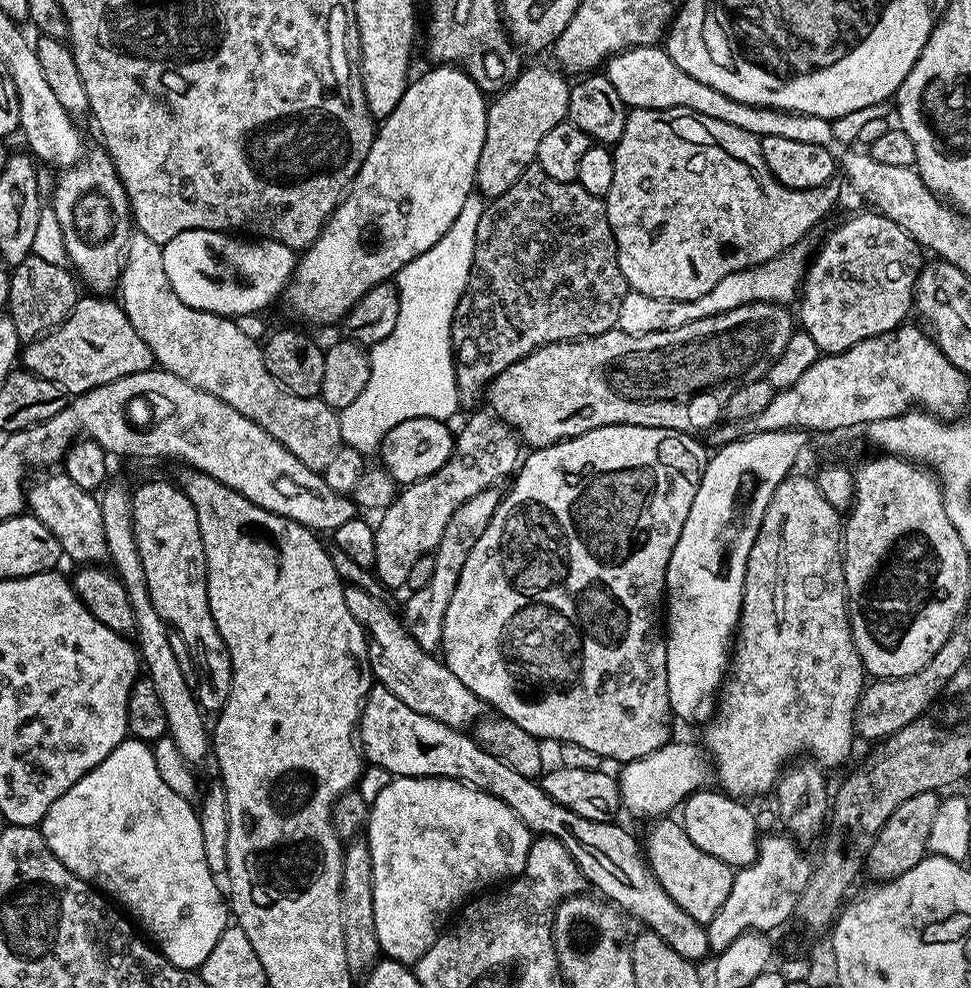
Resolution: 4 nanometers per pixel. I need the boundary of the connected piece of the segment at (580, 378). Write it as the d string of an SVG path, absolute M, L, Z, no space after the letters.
M754 302L746 306L738 306L729 312L723 312L710 318L698 318L686 326L677 328L667 328L661 332L647 332L641 336L626 334L619 330L603 332L597 336L586 336L578 340L563 340L542 346L534 350L529 356L524 356L512 366L506 366L502 374L498 374L488 385L486 389L486 400L488 396L487 407L492 415L497 416L499 420L504 421L509 428L518 433L519 439L523 441L529 449L545 448L551 444L556 444L560 440L569 440L575 436L586 434L586 430L598 430L598 426L610 426L611 424L633 424L634 426L646 426L647 428L673 428L679 432L689 434L700 434L700 431L711 429L713 426L721 423L724 416L724 407L734 394L746 382L754 382L767 377L770 366L786 350L786 342L790 342L794 331L794 316L788 313L789 309L783 304L767 304L766 302Z

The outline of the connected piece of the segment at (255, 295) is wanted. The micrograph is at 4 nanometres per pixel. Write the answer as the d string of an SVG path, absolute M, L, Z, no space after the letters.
M186 230L170 238L163 244L162 266L166 270L166 278L170 278L170 286L186 306L194 306L203 312L213 312L219 316L241 318L251 312L260 312L268 308L276 299L281 299L287 289L292 272L296 269L297 253L282 242L263 238L241 238L236 234L215 232L214 230Z

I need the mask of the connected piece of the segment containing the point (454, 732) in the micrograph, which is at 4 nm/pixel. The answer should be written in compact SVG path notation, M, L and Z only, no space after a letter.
M376 682L368 691L368 697L364 699L364 706L360 709L358 747L363 759L369 765L377 764L378 767L385 768L389 772L387 774L389 777L438 776L442 780L461 780L464 784L480 788L494 798L506 802L506 806L510 806L510 810L514 810L514 814L518 814L518 818L522 818L522 822L528 827L529 832L558 838L558 842L562 842L562 846L566 846L566 850L570 850L570 858L574 858L585 881L591 887L593 884L597 888L595 891L605 901L611 902L617 909L627 913L629 917L631 917L630 915L637 916L644 923L641 925L647 931L660 935L670 947L678 950L678 954L682 954L682 958L700 962L704 955L709 955L707 927L701 921L690 918L690 914L686 914L686 910L682 910L682 906L678 906L678 902L674 902L674 898L670 898L670 894L664 892L663 886L656 881L656 877L649 869L645 853L642 851L641 841L639 844L620 825L620 822L611 824L594 822L566 810L566 806L554 802L554 798L547 796L533 777L518 774L514 770L510 770L510 766L506 766L506 762L498 762L498 758L486 754L486 750L482 750L482 746L476 743L467 731L446 726L426 714L418 714L418 710L410 710L410 706L406 706L406 702L402 702L402 698L398 698L389 688Z

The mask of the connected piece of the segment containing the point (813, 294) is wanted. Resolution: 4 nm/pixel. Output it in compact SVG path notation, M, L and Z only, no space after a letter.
M867 210L868 212L860 212L857 216L852 216L849 220L844 220L836 229L833 230L824 240L817 256L809 263L808 271L805 272L805 278L802 285L802 293L798 300L800 304L800 316L798 312L798 320L802 322L803 331L810 334L815 344L819 346L821 353L832 355L834 353L845 352L850 346L864 341L866 338L876 337L878 334L892 332L894 329L901 327L908 314L911 315L916 293L916 284L918 274L924 268L926 256L923 248L906 234L906 230L902 230L902 226L898 226L898 222L890 222L890 218L880 215L875 210Z

